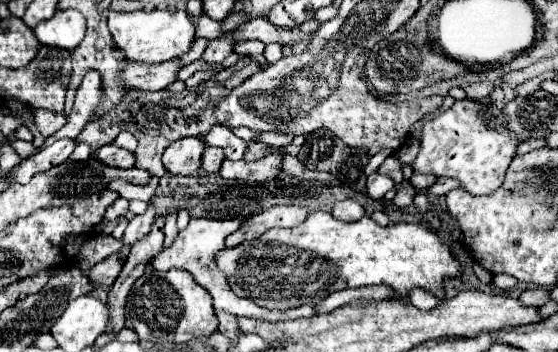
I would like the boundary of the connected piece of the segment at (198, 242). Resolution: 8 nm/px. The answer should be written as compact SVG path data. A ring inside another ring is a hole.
M190 219L188 227L182 229L178 233L178 237L174 239L174 243L166 249L162 249L150 263L156 271L168 271L170 267L182 267L186 271L192 273L192 277L196 279L196 283L200 283L210 295L212 295L212 301L214 301L214 309L216 311L226 311L226 313L232 313L232 315L244 315L244 317L258 317L258 319L270 319L272 311L268 309L262 309L258 307L256 303L252 301L244 301L240 297L236 297L228 283L226 283L226 277L214 267L214 255L222 249L224 245L224 239L234 233L238 227L240 227L242 219L228 219L228 221L216 221L216 219Z

